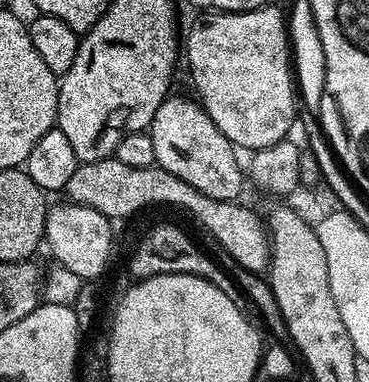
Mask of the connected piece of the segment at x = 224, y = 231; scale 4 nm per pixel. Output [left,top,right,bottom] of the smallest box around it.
[64,156,270,272]

